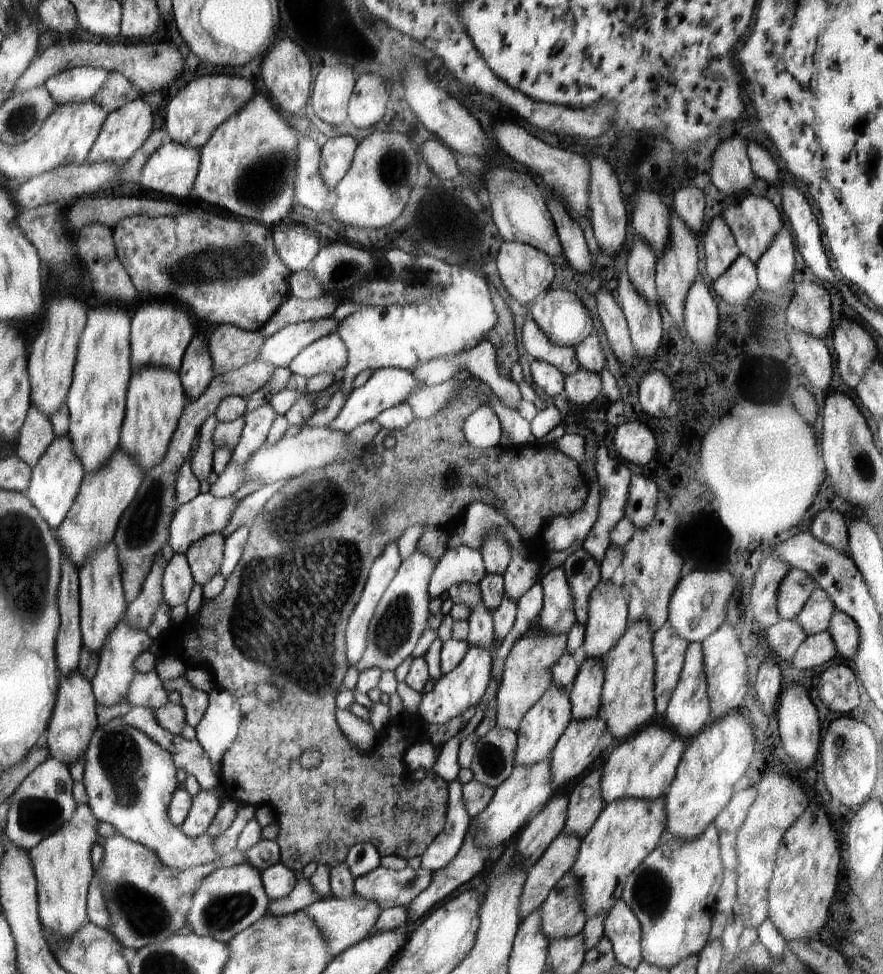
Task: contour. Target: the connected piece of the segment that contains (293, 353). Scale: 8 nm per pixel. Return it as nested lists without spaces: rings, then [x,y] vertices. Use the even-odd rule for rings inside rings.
[[[333,317],[290,324],[264,340],[258,359],[275,369],[288,367],[300,352],[318,338],[338,331],[339,322]]]

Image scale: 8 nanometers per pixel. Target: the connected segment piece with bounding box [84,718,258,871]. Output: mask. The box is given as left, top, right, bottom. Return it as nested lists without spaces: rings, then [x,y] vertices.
[[[116,718],[110,724],[100,726],[94,734],[87,752],[84,782],[88,788],[88,794],[90,794],[90,805],[98,820],[114,824],[119,833],[124,834],[128,839],[154,850],[166,866],[184,871],[194,866],[212,864],[239,849],[240,838],[248,827],[248,822],[255,818],[258,806],[251,803],[240,806],[238,820],[228,832],[224,832],[220,837],[214,838],[208,833],[200,838],[191,838],[172,820],[171,804],[174,802],[176,792],[180,790],[178,769],[179,765],[176,764],[172,752],[162,748],[144,730],[138,730],[136,726],[128,724],[126,718]]]

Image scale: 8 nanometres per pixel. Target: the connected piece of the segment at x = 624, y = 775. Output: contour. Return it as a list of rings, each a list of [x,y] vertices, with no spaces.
[[[648,726],[644,732],[638,732],[634,738],[616,746],[605,759],[600,778],[600,796],[605,804],[624,798],[634,800],[656,800],[666,796],[678,771],[680,760],[683,760],[684,742],[674,736],[670,730],[660,726]]]

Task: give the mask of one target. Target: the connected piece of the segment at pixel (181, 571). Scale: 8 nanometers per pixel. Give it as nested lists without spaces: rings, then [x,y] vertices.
[[[176,553],[165,573],[166,601],[174,608],[188,604],[197,582],[186,554]]]

